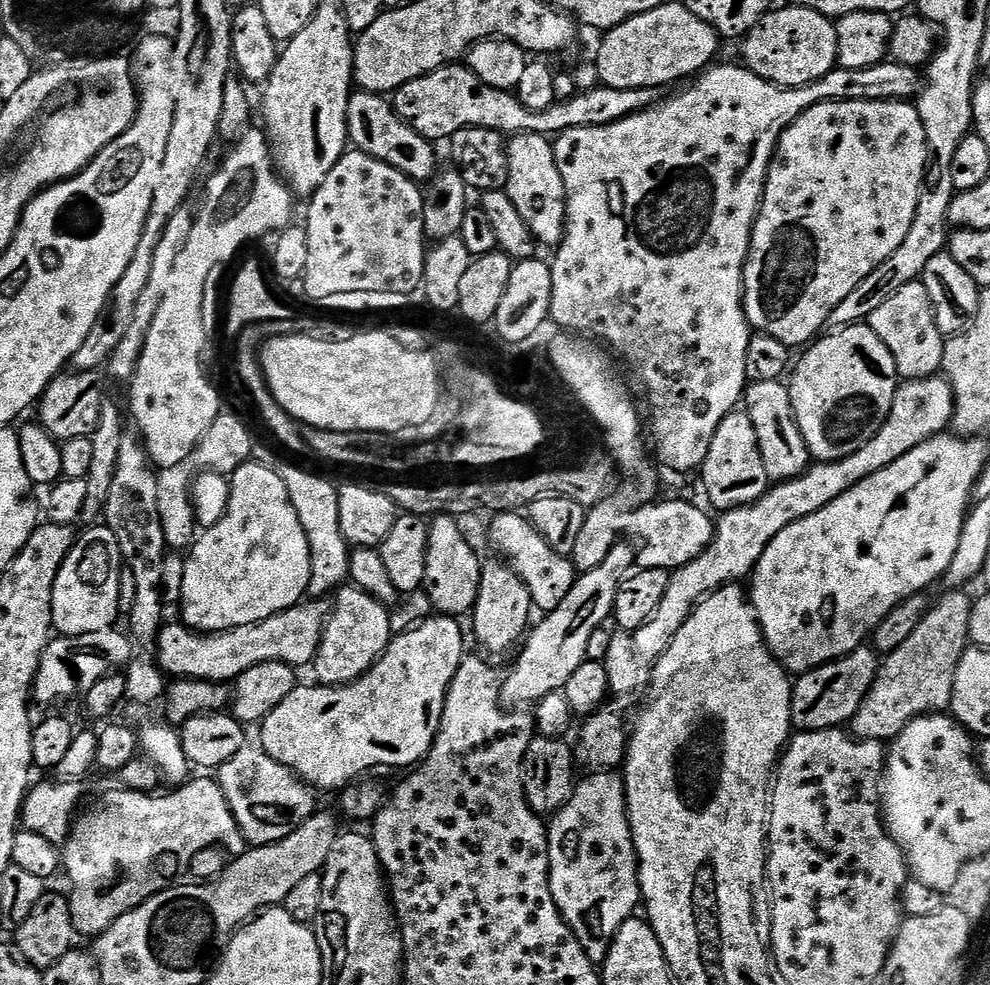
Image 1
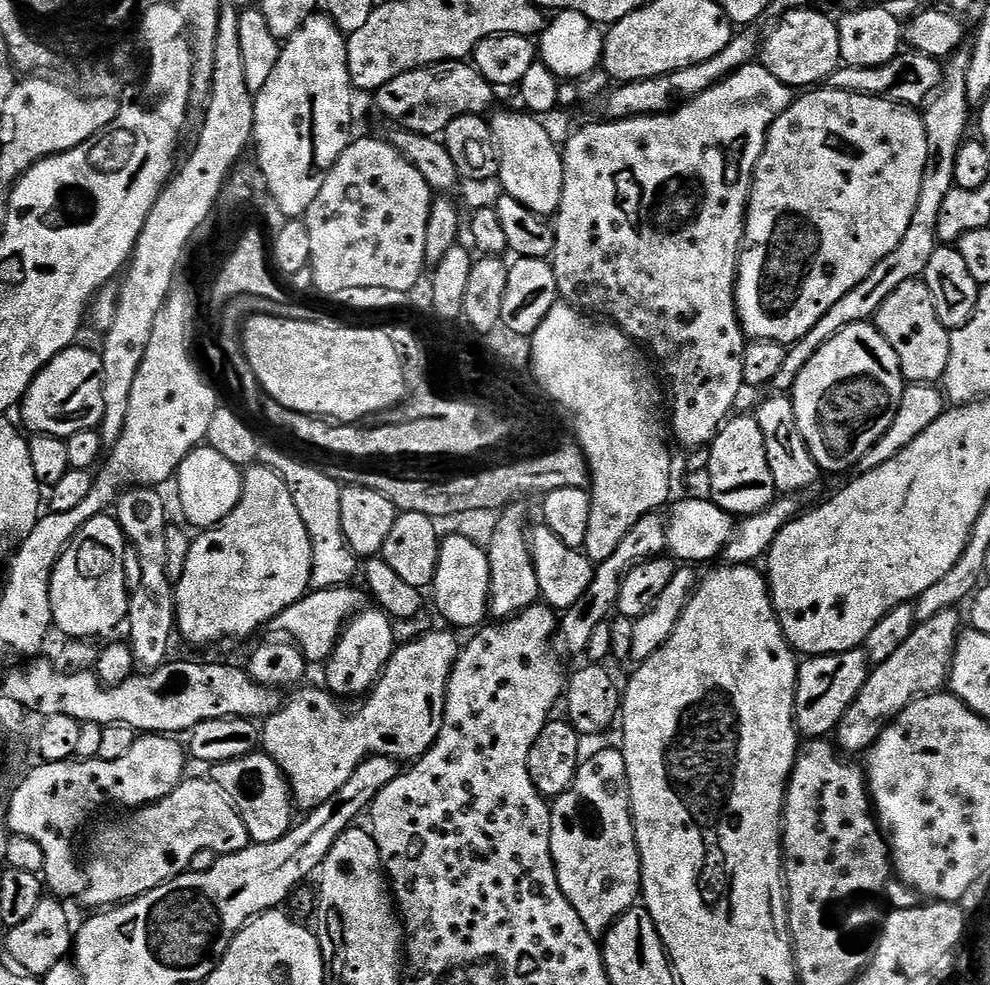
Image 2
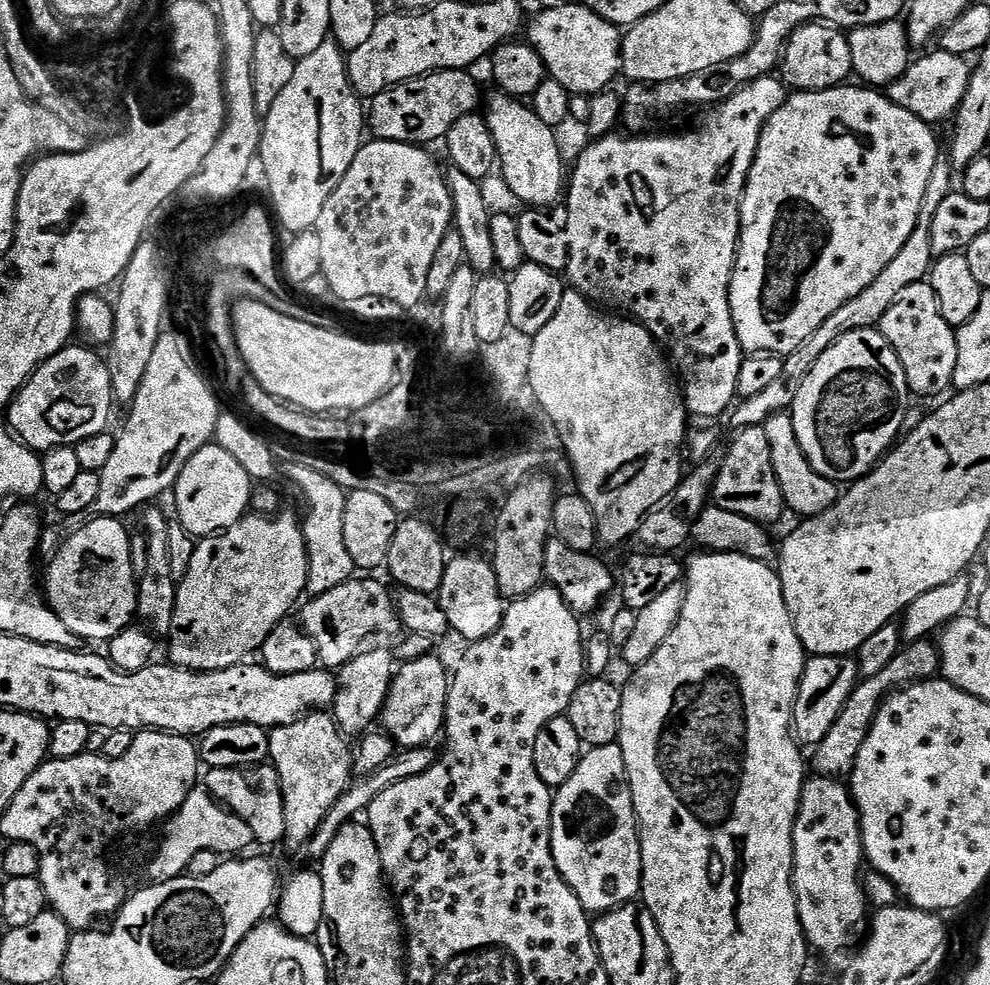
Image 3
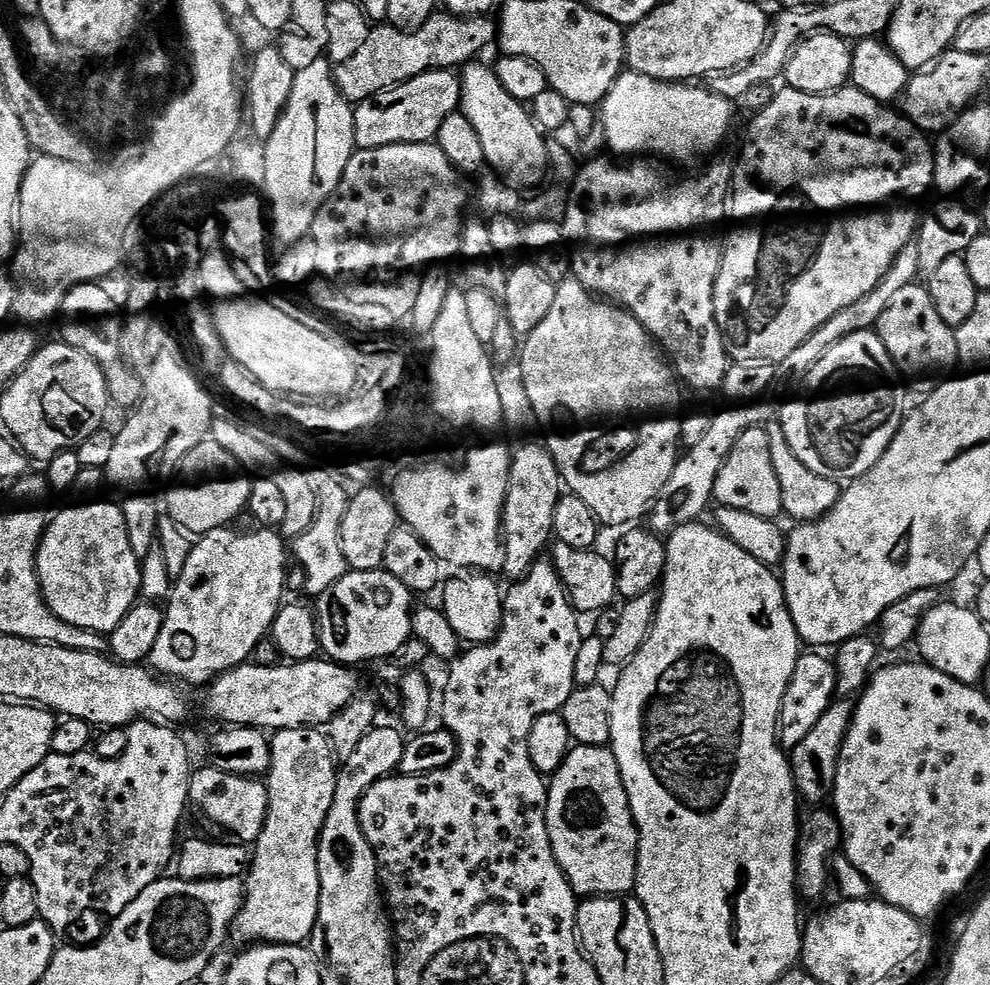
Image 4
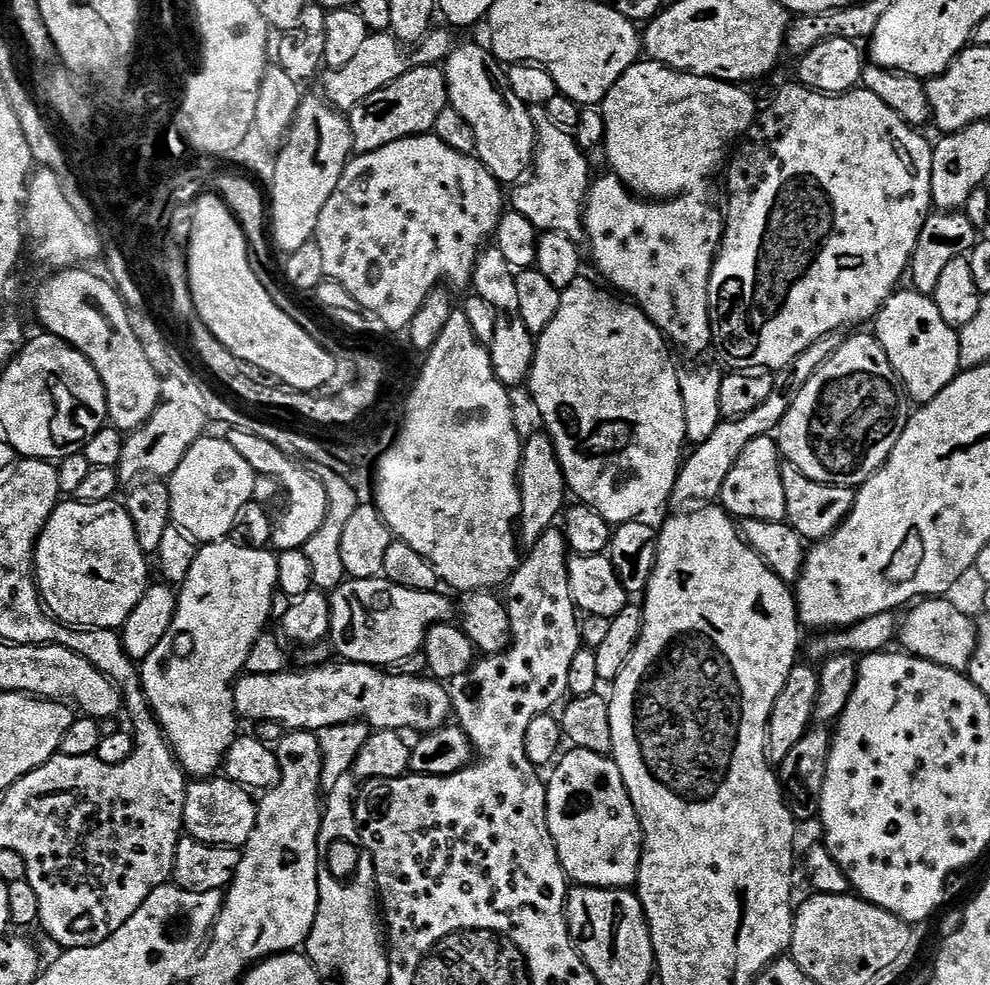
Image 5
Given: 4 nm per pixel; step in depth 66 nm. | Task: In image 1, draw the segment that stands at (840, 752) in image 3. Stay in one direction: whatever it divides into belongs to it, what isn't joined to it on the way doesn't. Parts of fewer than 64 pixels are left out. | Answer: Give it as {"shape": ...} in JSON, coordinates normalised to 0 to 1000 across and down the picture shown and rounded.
{"shape":[[[972,599],[953,603],[927,634],[927,639],[892,669],[865,727],[865,733],[872,742],[867,741],[874,750],[903,751],[919,732],[961,718],[967,678],[980,654],[979,631],[983,610]]]}

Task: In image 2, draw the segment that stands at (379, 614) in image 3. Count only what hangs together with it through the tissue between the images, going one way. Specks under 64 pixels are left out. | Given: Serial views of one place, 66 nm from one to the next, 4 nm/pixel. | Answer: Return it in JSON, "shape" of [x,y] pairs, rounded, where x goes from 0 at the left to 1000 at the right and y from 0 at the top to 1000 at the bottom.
{"shape":[[[360,595],[330,597],[324,601],[312,600],[311,604],[297,611],[297,615],[285,619],[285,623],[277,630],[277,638],[283,641],[280,643],[294,648],[306,660],[308,670],[316,675],[326,675],[334,666],[339,657],[339,651],[343,649],[343,644],[347,641],[352,630],[359,629],[369,620],[369,602],[365,601],[360,598]]]}

